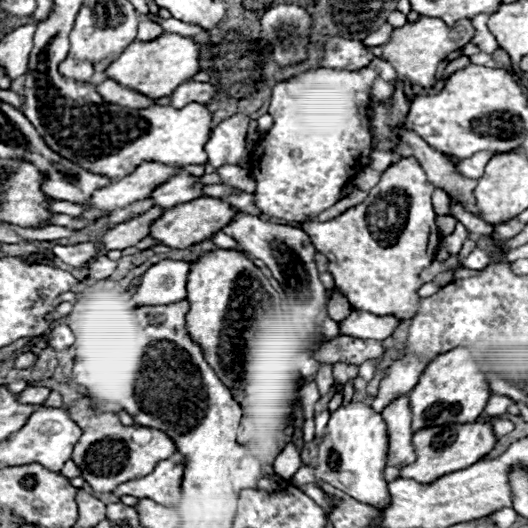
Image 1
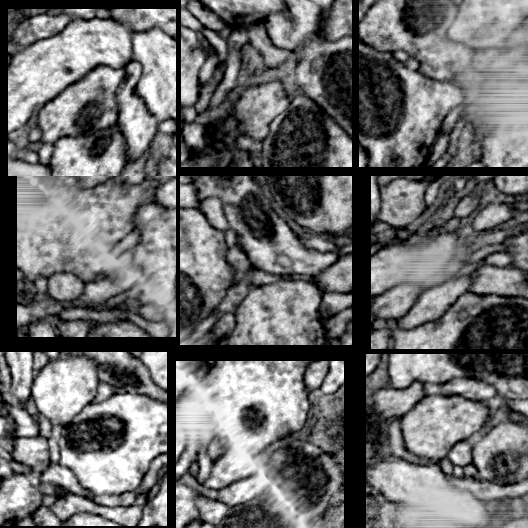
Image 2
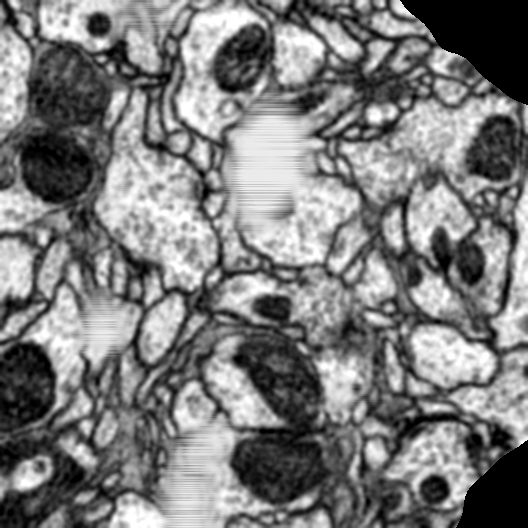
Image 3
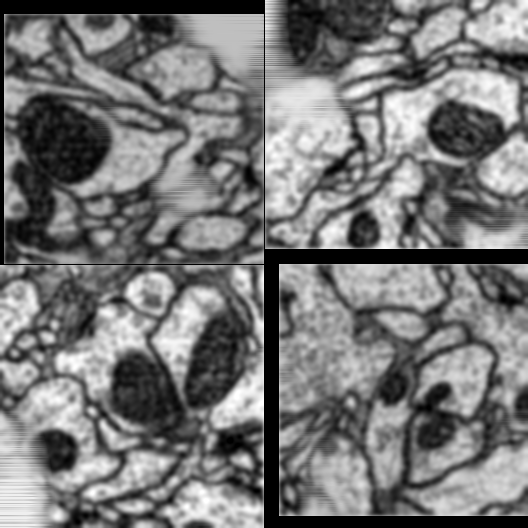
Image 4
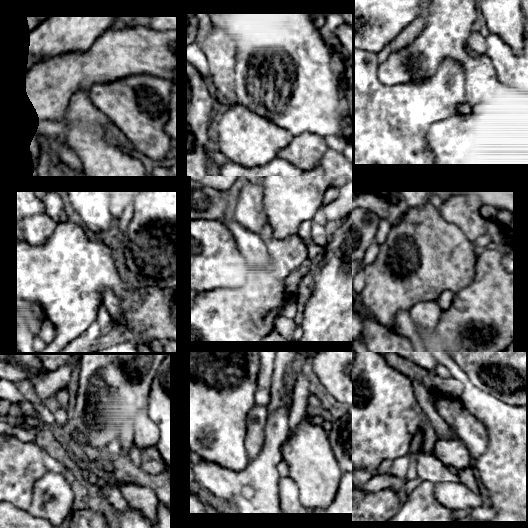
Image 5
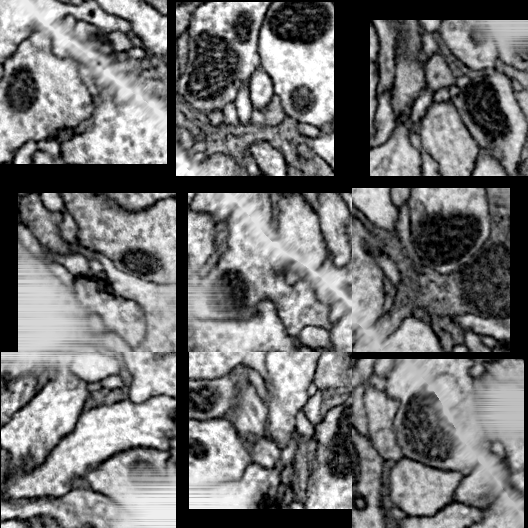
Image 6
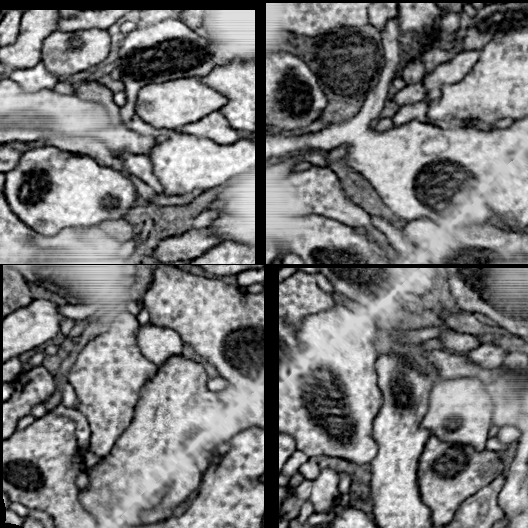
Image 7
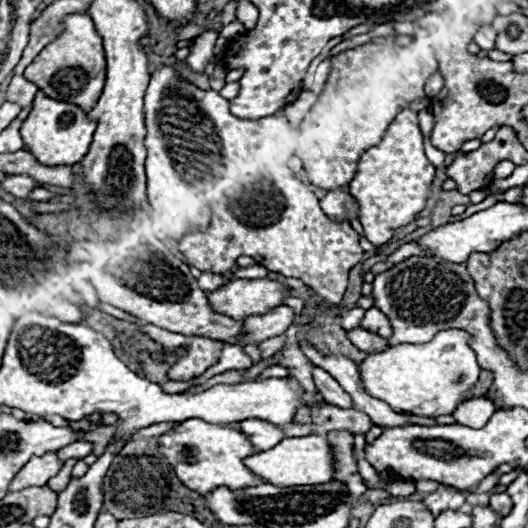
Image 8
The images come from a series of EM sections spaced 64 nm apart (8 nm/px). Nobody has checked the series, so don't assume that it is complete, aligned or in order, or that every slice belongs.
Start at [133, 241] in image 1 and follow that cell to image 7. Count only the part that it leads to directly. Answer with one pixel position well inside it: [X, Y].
[194, 243]

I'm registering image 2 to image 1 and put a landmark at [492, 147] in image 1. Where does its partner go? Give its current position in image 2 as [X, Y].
[93, 414]

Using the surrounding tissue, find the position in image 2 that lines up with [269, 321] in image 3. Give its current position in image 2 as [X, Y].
[264, 202]

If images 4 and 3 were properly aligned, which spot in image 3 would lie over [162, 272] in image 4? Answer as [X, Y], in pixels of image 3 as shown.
[189, 384]

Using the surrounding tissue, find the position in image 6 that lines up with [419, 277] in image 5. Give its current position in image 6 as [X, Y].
[38, 113]

